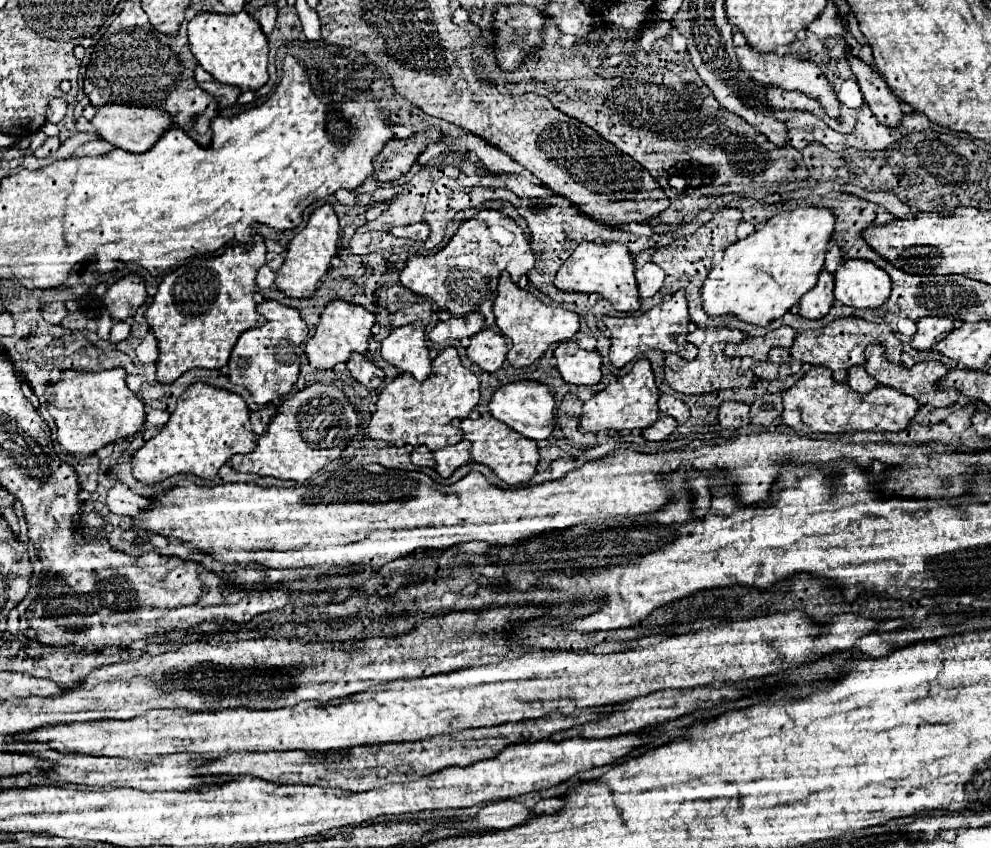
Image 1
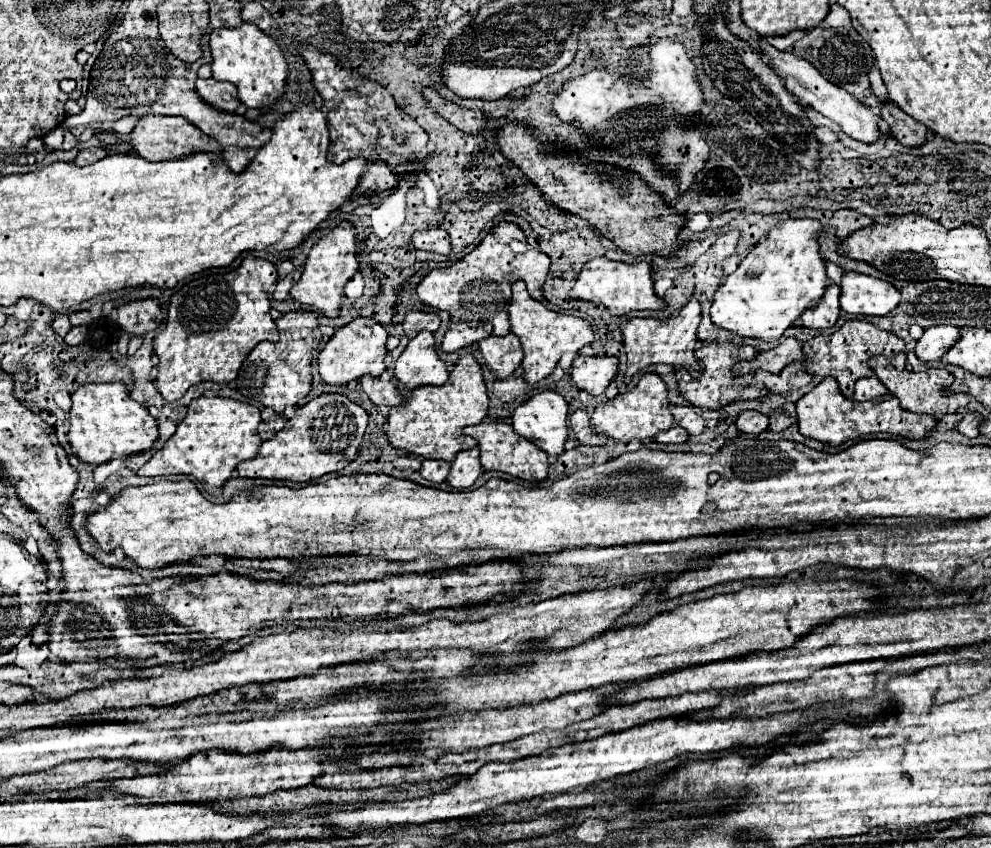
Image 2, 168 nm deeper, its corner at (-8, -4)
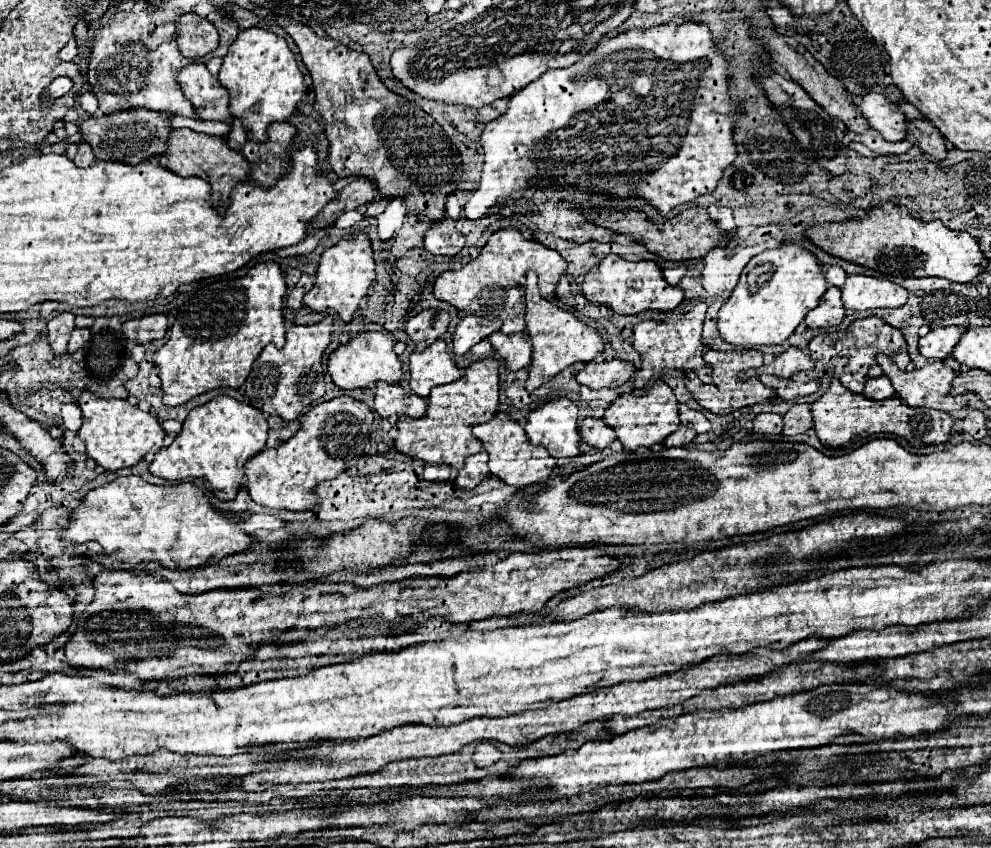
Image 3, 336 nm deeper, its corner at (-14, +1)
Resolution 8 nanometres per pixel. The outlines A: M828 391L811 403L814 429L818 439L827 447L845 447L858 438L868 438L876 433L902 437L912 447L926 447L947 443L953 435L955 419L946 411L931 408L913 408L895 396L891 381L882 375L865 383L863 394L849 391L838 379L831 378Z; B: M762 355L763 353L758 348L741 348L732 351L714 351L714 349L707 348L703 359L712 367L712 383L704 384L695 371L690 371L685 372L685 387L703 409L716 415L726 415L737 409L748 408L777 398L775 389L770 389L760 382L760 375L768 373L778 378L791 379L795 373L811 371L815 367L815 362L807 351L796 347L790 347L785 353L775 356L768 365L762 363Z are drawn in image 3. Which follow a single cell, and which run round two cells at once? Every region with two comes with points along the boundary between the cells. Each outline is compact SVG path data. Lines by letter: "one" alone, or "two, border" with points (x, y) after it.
A: two, border (863, 393), (866, 397), (872, 399), (885, 399), (894, 396)
B: two, border (762, 363), (759, 367), (742, 370), (737, 375), (742, 380), (751, 377), (759, 378)

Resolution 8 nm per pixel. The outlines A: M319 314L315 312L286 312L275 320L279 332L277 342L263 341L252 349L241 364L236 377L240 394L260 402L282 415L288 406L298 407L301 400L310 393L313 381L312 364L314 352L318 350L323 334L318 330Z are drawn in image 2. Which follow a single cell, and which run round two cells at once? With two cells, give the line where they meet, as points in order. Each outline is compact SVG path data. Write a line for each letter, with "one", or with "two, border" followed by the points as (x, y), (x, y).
A: one

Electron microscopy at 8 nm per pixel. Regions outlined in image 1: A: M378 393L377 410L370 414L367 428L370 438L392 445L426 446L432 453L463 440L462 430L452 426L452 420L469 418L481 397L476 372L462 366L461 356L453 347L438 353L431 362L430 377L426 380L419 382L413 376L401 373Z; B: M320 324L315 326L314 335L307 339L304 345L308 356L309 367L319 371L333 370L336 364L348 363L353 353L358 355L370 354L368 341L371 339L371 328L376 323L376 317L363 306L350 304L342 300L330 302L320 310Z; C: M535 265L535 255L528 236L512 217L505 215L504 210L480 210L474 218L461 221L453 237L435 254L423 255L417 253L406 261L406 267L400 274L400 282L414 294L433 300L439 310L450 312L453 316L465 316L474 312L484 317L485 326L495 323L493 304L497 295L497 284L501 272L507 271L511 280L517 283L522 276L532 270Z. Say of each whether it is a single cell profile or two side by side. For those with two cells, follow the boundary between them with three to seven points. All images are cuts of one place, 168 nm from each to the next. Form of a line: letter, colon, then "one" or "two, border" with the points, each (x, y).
A: one
B: one
C: one

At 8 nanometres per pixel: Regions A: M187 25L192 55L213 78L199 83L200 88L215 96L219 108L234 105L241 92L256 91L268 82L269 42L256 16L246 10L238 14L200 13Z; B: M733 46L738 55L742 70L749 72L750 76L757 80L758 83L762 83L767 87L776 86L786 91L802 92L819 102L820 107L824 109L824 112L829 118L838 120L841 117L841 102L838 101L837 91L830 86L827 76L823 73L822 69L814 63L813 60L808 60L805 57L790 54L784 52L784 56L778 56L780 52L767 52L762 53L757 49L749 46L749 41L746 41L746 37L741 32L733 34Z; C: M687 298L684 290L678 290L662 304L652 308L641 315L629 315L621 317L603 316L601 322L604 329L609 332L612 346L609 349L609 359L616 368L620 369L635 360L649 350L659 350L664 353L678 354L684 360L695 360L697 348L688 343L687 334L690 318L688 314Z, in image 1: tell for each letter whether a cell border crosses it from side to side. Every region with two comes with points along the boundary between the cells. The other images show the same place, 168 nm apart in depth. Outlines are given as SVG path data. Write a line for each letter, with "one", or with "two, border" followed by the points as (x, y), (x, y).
A: two, border (213, 79), (235, 85), (241, 91)
B: one
C: one

